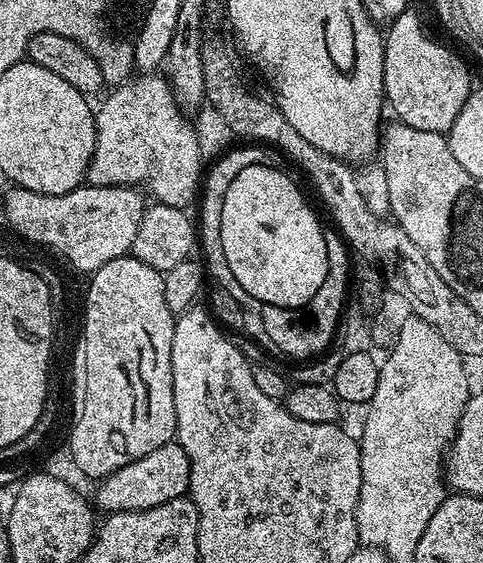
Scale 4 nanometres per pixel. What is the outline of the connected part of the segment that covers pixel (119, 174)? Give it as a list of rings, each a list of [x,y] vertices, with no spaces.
[[[141,73],[110,91],[95,111],[95,149],[85,183],[149,190],[156,202],[188,208],[203,183],[203,156],[196,126],[177,104],[168,78],[161,73]]]

